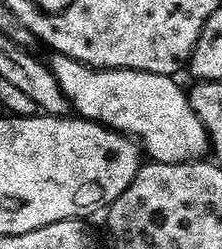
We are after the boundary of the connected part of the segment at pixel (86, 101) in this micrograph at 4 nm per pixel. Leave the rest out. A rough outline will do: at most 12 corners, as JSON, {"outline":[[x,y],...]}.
{"outline":[[52,54],[76,116],[190,163],[205,128],[170,75]]}

